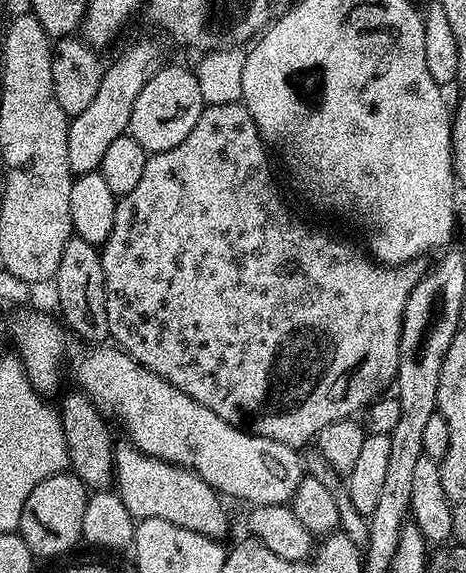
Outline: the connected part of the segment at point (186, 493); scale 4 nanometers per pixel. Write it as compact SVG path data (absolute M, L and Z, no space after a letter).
M119 444L115 448L113 486L121 496L125 508L129 508L136 520L167 518L181 528L189 528L189 532L197 532L216 540L226 539L227 510L223 507L224 499L192 470L174 466L165 460L157 460L130 444Z

